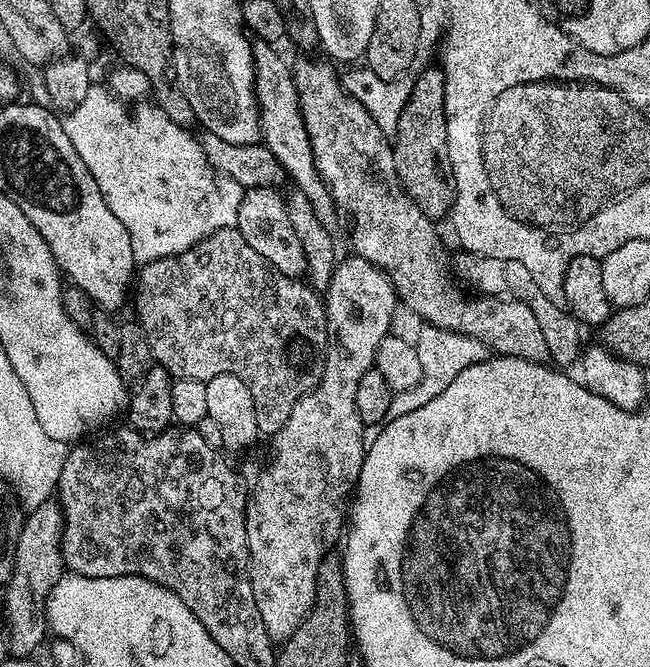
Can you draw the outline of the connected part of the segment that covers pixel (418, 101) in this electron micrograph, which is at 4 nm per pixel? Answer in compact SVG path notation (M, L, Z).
M439 67L426 69L417 78L412 92L410 88L404 109L400 111L391 145L396 173L406 194L429 220L440 222L451 208L453 211L456 204L456 179L452 173L446 138L444 74Z

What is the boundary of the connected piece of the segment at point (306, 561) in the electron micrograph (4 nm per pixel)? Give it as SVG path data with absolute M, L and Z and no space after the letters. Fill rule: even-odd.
M348 254L348 257L341 259L337 263L334 274L330 278L330 282L326 285L328 297L323 297L324 319L326 321L326 337L328 336L328 344L323 345L324 350L324 369L322 370L322 378L318 382L318 386L314 390L310 390L302 398L298 398L298 402L294 402L294 410L290 410L290 418L286 418L286 426L282 426L282 430L278 430L276 435L271 437L273 460L264 468L264 473L256 480L256 485L250 488L248 496L248 507L244 509L244 517L246 518L246 542L248 543L248 573L250 574L250 586L254 590L254 602L258 606L258 614L262 614L262 622L268 631L268 637L273 642L283 642L290 638L290 634L294 634L294 630L298 630L298 626L306 618L306 614L312 609L312 603L316 597L316 583L318 582L318 568L324 556L329 555L332 543L336 539L341 539L342 533L346 528L346 513L349 511L350 497L353 495L356 483L360 477L362 470L362 462L366 451L366 436L364 440L364 432L366 425L362 422L362 418L358 414L358 402L354 400L354 394L358 391L358 382L362 379L362 374L366 374L366 370L370 370L376 363L376 351L378 346L382 346L382 342L393 331L392 315L398 309L398 297L394 286L390 282L390 278L382 270L378 270L378 266L374 266L370 262L366 262L366 258L355 254Z

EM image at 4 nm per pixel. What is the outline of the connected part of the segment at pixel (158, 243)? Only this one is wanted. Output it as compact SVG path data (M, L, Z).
M94 86L82 101L82 106L67 113L62 123L66 138L70 138L70 142L74 142L74 150L78 150L78 158L86 162L86 170L90 170L94 182L98 182L98 190L106 206L110 206L114 218L126 226L137 265L177 256L218 230L235 228L238 206L246 189L215 170L204 156L199 139L195 135L192 137L187 127L170 122L155 103L125 102L107 87Z

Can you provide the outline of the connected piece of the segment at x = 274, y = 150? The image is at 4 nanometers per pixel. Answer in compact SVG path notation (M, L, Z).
M257 41L253 45L256 60L256 97L260 110L262 143L277 159L281 169L297 184L299 191L307 196L312 210L321 218L334 212L332 195L324 186L323 180L312 163L312 143L305 128L304 116L300 112L296 84L293 82L291 67L280 58L273 45Z

